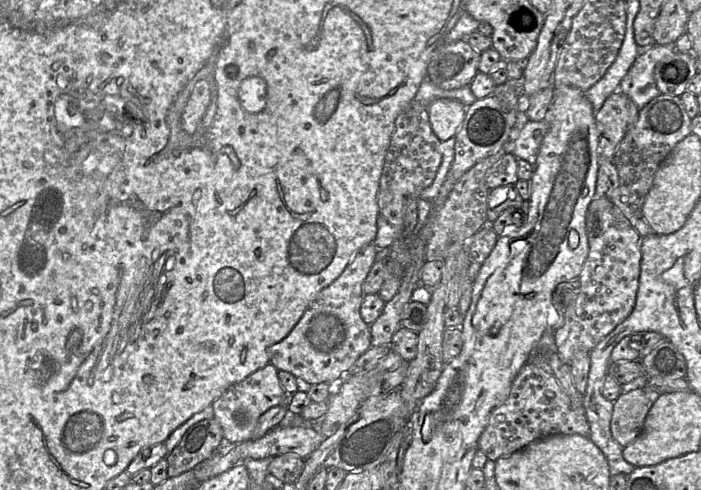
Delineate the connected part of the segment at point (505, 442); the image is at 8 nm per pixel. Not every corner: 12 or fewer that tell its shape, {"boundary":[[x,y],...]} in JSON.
{"boundary":[[525,363],[478,439],[489,460],[554,434],[589,437],[583,405]]}

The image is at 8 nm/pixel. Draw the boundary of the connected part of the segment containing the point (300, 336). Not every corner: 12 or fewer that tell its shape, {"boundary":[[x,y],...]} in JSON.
{"boundary":[[356,252],[270,364],[339,386],[371,347],[362,284],[379,252]]}

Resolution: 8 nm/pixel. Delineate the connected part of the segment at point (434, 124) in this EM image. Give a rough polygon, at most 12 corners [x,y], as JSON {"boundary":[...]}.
{"boundary":[[440,98],[427,107],[440,141],[454,137],[466,108]]}

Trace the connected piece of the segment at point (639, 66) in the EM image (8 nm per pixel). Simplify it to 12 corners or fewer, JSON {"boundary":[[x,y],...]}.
{"boundary":[[653,44],[637,56],[619,91],[640,109],[661,95],[655,66],[676,44]]}

